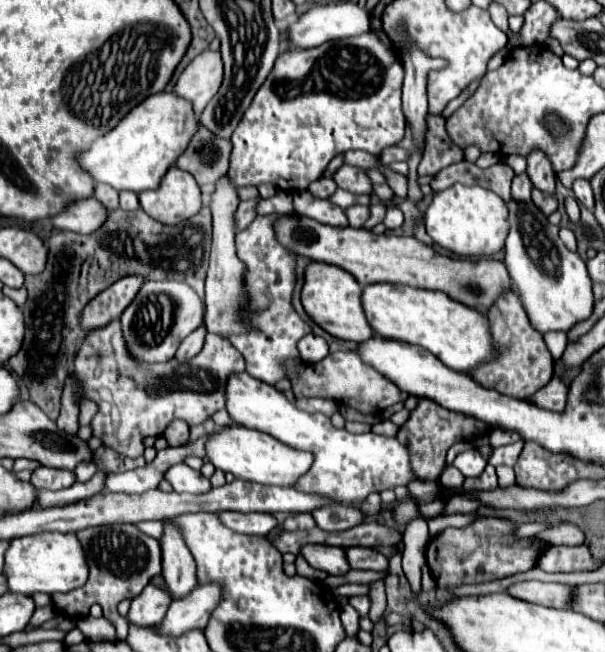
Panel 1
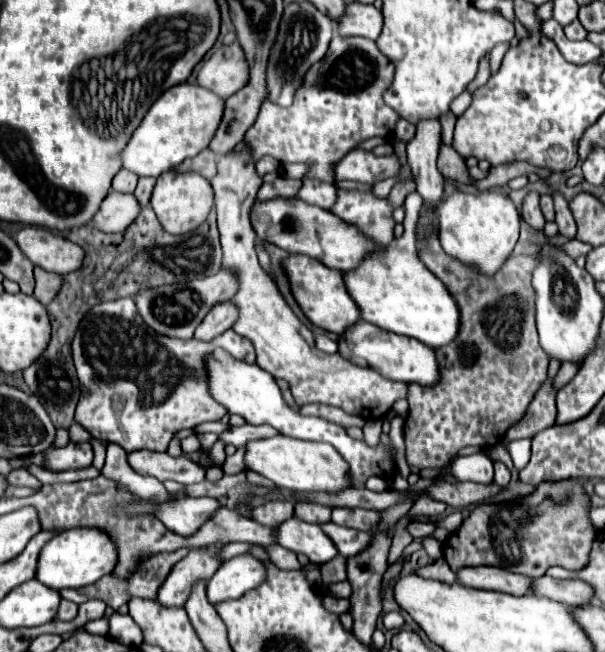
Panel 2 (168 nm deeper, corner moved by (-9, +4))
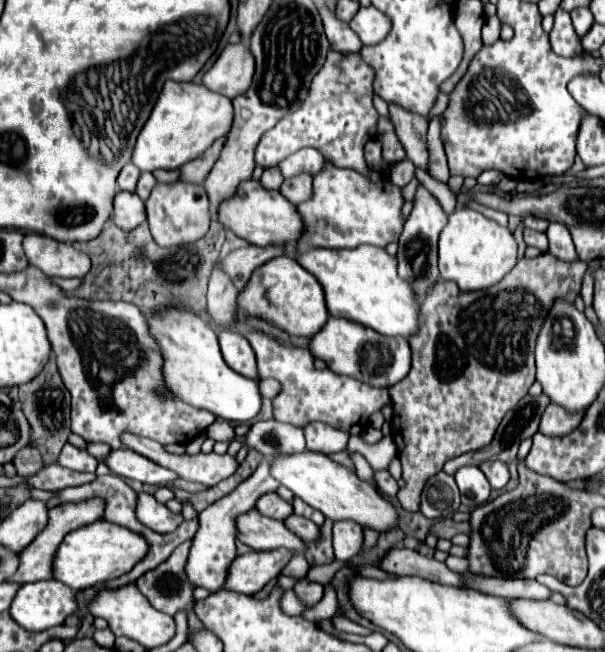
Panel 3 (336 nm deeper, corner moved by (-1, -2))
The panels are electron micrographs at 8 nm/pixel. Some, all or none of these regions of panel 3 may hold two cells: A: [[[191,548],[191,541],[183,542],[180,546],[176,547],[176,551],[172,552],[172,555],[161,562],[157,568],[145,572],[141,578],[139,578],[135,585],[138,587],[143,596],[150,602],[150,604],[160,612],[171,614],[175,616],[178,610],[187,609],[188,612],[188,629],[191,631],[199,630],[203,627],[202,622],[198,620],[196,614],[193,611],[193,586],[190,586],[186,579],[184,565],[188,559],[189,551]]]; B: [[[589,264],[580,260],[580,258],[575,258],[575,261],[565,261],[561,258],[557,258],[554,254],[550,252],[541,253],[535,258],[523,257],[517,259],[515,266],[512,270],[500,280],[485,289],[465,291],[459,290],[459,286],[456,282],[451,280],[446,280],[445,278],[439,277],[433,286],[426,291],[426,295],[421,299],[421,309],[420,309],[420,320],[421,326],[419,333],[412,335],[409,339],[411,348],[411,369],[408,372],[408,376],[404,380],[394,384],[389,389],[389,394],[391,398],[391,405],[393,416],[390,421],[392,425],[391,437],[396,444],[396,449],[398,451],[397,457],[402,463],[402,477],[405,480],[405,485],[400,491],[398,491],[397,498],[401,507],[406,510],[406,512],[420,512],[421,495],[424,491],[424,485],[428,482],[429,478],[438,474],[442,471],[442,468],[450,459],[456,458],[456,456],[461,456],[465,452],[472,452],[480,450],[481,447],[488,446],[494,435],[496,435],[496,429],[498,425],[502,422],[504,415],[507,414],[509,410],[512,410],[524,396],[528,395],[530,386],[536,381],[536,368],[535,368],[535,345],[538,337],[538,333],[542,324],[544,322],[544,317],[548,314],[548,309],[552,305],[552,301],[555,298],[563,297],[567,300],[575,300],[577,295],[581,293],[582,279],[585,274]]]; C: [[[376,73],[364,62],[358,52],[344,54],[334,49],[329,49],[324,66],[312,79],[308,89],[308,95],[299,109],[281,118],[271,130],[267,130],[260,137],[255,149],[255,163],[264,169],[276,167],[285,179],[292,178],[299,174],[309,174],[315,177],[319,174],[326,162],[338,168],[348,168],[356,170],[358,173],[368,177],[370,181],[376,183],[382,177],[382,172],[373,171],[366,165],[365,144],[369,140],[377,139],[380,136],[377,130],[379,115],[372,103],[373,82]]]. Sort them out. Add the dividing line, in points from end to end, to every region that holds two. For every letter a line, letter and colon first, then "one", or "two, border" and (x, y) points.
A: one
B: one
C: two, border (327, 161), (317, 149), (304, 147), (290, 153), (276, 166)

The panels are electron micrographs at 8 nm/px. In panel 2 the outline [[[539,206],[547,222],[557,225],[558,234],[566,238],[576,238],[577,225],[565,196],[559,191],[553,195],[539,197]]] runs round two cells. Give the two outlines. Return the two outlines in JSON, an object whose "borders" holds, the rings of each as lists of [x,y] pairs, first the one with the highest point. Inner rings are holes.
{"borders":[[[[559,191],[553,193],[553,204],[555,208],[555,221],[553,224],[557,225],[558,234],[566,238],[576,238],[577,225],[565,196]]],[[[544,194],[539,197],[539,206],[541,208],[542,215],[547,220],[547,222],[555,221],[555,208],[553,204],[553,195]]]]}

